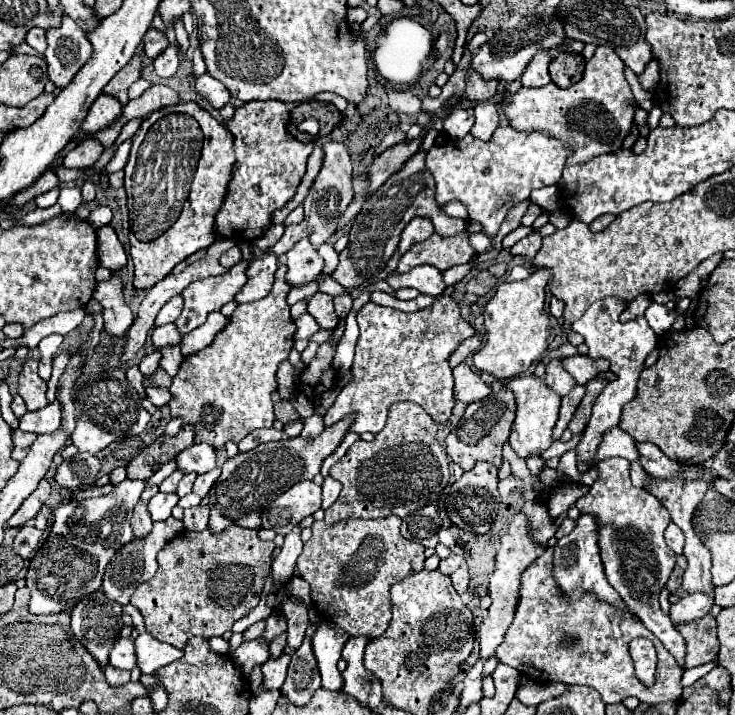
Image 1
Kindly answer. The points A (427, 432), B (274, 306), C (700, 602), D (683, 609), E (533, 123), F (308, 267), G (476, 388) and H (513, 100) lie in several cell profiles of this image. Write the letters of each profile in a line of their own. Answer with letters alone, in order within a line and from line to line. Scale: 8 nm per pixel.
A
B
C D
E H
F
G

